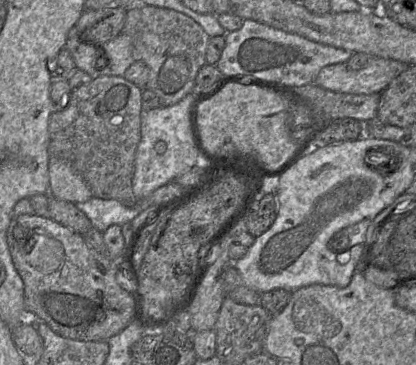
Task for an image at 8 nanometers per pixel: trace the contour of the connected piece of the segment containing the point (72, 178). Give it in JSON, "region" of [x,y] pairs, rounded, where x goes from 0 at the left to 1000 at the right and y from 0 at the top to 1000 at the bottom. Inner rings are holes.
{"region":[[[123,427],[115,468],[120,537],[178,559],[207,553],[224,540],[202,490],[156,441]]]}

